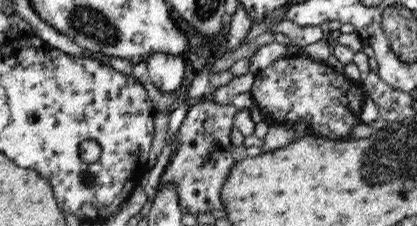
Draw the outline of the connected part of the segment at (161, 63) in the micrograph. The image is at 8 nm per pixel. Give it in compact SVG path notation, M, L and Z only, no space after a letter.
M151 53L146 61L150 85L161 93L180 89L185 83L185 62L181 55Z

